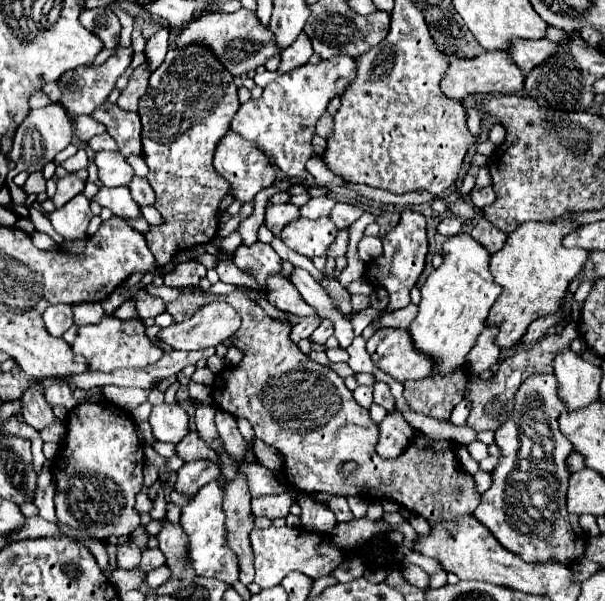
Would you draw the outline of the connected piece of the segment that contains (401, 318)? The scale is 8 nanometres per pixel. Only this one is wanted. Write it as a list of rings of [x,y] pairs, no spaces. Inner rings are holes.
[[[409,303],[407,307],[397,309],[397,311],[383,311],[371,325],[375,329],[383,329],[383,327],[409,327],[415,317],[417,317],[417,305]]]

